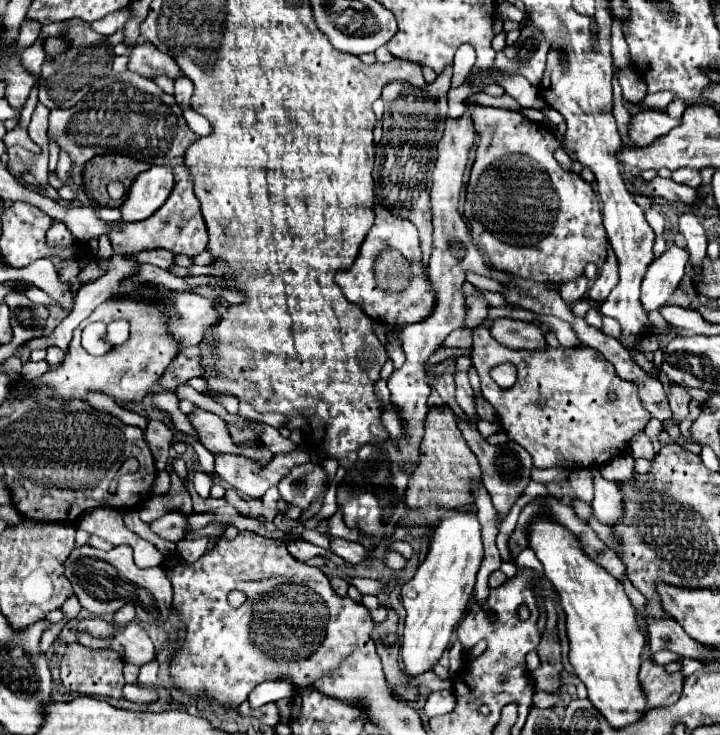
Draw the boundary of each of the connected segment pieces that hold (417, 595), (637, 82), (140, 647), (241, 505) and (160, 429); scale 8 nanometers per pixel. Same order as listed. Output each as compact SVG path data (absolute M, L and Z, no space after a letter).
M458 511L452 513L450 519L444 519L438 529L434 531L432 537L432 545L430 551L426 555L426 559L422 561L422 565L418 567L416 575L412 577L412 581L404 584L402 587L402 599L404 599L404 609L406 609L406 623L404 623L404 635L402 635L402 673L408 677L416 677L422 675L426 671L432 671L434 665L438 663L438 659L442 657L444 649L450 643L452 631L460 625L468 601L472 597L474 591L474 583L476 583L476 573L480 569L482 563L482 539L480 539L480 523L476 519L476 513L472 511Z
M618 69L618 81L622 85L622 95L628 103L640 103L646 97L646 85L644 79L632 69Z
M134 621L120 627L116 631L116 635L110 637L110 639L94 637L88 631L78 631L76 639L86 649L112 649L112 651L118 651L126 663L132 663L132 665L138 665L138 667L142 667L144 663L148 663L156 657L154 645L152 645L148 633Z
M228 489L228 493L226 493L226 501L228 501L228 503L233 506L239 514L249 516L249 505L239 497L234 489Z
M148 421L146 441L150 445L150 451L152 451L155 467L158 471L162 471L166 467L172 439L174 439L174 433L162 421Z

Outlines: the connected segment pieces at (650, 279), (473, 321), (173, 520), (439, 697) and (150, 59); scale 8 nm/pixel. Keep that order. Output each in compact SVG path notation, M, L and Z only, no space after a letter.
M672 245L648 267L640 295L644 311L654 311L668 303L668 297L676 291L686 273L686 263L688 263L688 251Z
M476 291L474 295L466 297L466 321L464 321L464 327L468 329L474 329L478 325L484 323L484 319L488 317L488 309L490 309L490 303L482 297L482 291Z
M172 511L172 513L166 513L164 517L160 517L158 521L150 523L150 529L160 535L162 539L166 541L182 541L188 533L188 521L184 515L180 515L178 511Z
M436 691L428 697L424 711L428 717L434 717L434 715L450 713L454 705L456 705L456 695L452 691Z
M142 43L142 45L136 45L132 49L128 69L136 71L136 73L140 73L140 75L144 75L148 79L154 79L158 75L166 75L166 77L178 79L180 75L184 75L182 69L176 65L176 61L170 55L158 51L150 43Z

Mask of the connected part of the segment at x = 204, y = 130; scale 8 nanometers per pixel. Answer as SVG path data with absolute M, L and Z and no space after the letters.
M192 108L184 110L183 115L190 129L198 136L203 137L211 133L212 128L209 121L205 117L194 117Z

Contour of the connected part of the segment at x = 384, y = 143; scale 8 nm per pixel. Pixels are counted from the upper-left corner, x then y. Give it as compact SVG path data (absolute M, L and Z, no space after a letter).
M452 65L446 67L434 83L426 87L414 87L408 83L392 81L382 89L384 101L384 123L382 141L376 145L374 163L374 195L376 201L384 203L388 211L412 221L420 233L420 245L424 253L424 267L432 249L432 209L430 209L430 187L432 169L438 157L438 141L444 133L444 121L448 117L446 93L450 89Z

